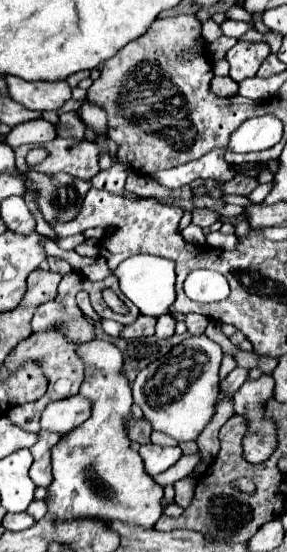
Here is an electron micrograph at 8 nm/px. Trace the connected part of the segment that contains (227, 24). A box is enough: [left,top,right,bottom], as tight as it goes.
[220,20,244,38]

